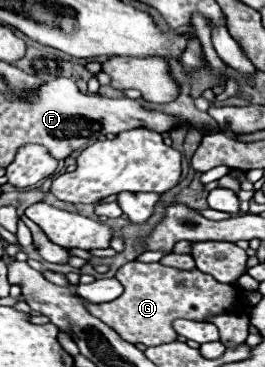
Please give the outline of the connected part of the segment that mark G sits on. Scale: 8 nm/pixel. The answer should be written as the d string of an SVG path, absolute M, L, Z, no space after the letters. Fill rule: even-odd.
M131 261L117 271L117 279L123 283L125 291L111 303L89 305L83 297L77 297L87 311L113 327L125 341L143 343L143 345L161 345L177 341L177 331L173 329L175 319L193 319L207 321L221 313L239 313L243 309L237 285L225 285L213 281L207 273L179 271L173 267L163 267L161 263L139 263Z

